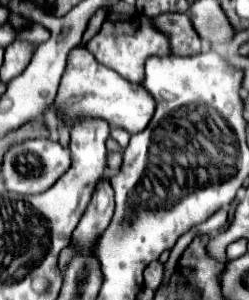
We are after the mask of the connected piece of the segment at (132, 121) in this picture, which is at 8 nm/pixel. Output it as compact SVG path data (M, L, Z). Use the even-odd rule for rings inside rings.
M74 47L66 59L66 69L64 69L56 99L44 111L42 123L46 125L46 115L50 113L64 115L68 129L72 127L74 119L82 119L82 117L96 119L98 117L98 119L108 121L110 127L120 127L120 129L126 129L130 135L134 135L148 127L154 115L154 107L156 107L154 99L146 95L146 91L140 85L122 79L114 69L108 69L106 65L98 63L86 47Z

